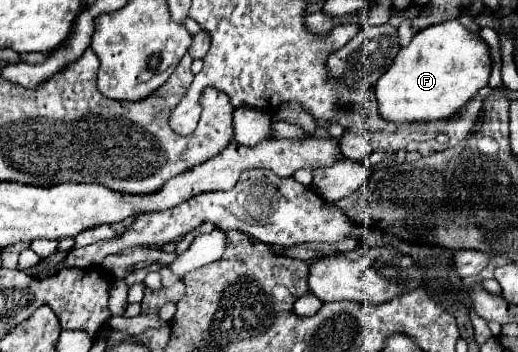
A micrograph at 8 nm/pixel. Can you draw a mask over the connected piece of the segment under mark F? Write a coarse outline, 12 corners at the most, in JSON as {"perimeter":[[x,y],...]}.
{"perimeter":[[460,20],[420,30],[376,84],[388,122],[456,114],[492,54]]}

